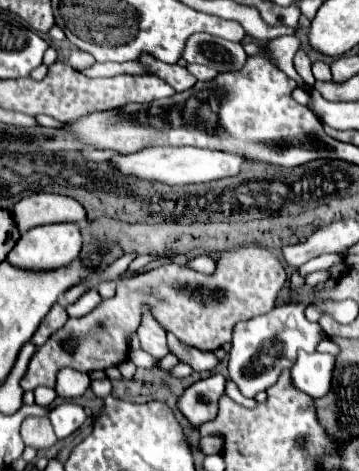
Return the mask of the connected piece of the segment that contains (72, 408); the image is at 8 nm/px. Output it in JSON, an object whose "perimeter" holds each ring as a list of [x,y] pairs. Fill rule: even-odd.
{"perimeter":[[[63,402],[49,412],[49,420],[55,428],[57,438],[67,438],[69,434],[73,434],[85,422],[85,418],[87,418],[87,414],[85,414],[83,406],[75,404],[75,402]]]}

